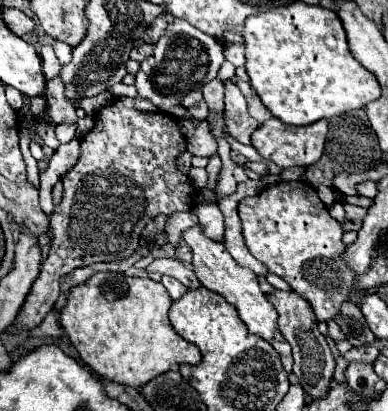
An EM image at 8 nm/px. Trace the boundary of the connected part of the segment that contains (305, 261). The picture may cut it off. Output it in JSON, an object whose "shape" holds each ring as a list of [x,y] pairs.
{"shape":[[[297,180],[263,188],[259,194],[239,202],[239,216],[251,254],[307,298],[319,322],[333,320],[341,314],[341,304],[355,292],[357,276],[341,258],[347,248],[343,244],[343,228],[331,218],[311,184]]]}

